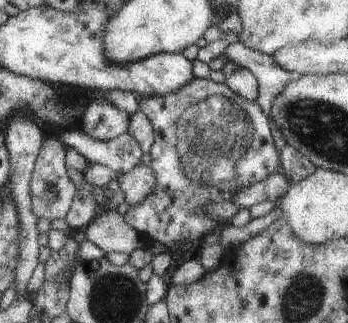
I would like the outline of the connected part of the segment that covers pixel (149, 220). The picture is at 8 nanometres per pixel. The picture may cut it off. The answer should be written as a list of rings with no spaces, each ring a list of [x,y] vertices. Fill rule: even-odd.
[[[194,78],[179,92],[167,96],[144,96],[140,112],[149,118],[154,131],[149,154],[157,186],[143,202],[130,205],[123,218],[136,231],[141,242],[149,247],[153,242],[159,242],[167,252],[173,253],[181,244],[201,244],[201,236],[213,228],[213,216],[207,214],[205,206],[231,201],[239,190],[263,182],[279,166],[279,152],[273,144],[274,129],[269,128],[269,118],[263,113],[263,108],[257,102],[235,94],[225,83]]]

